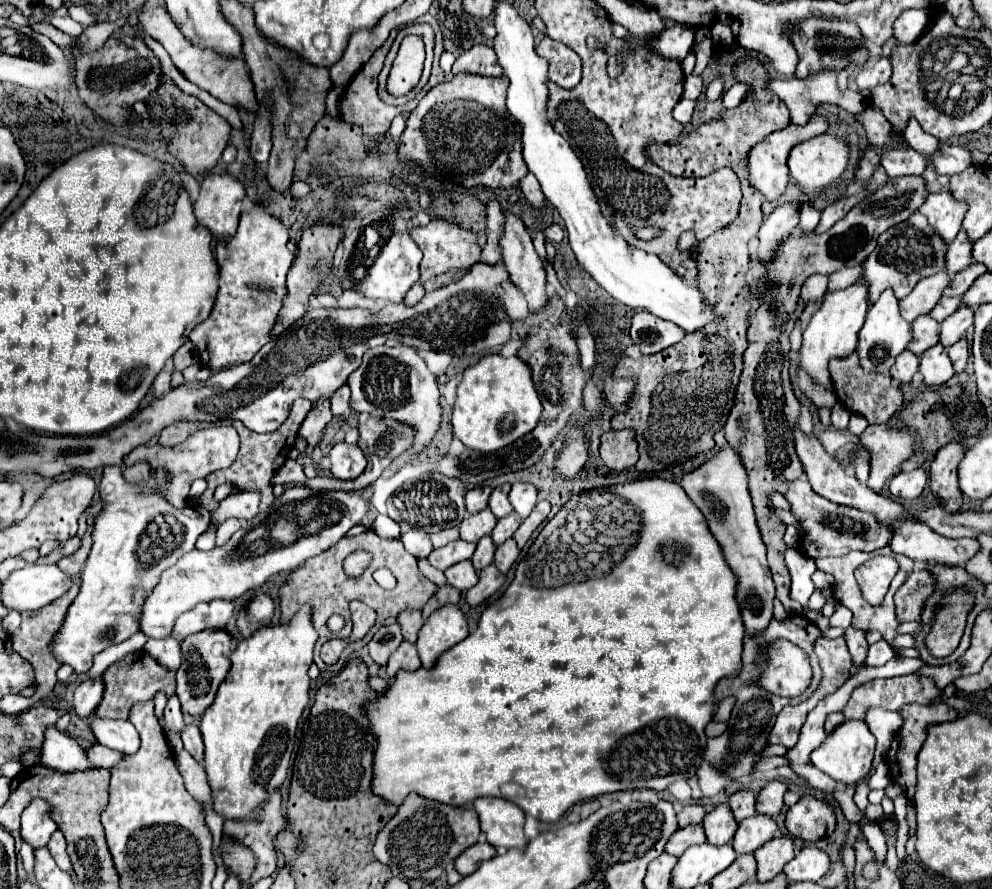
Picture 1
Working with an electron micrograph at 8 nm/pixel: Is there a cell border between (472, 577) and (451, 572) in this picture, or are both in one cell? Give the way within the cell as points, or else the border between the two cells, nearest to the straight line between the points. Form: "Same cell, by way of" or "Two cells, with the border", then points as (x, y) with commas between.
Same cell, by way of (463, 569)

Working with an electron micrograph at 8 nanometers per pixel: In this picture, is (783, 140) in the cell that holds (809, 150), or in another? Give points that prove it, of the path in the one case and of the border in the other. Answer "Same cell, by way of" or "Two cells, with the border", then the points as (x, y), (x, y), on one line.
Two cells, with the border (790, 178), (787, 164), (790, 151), (796, 145), (826, 132)

